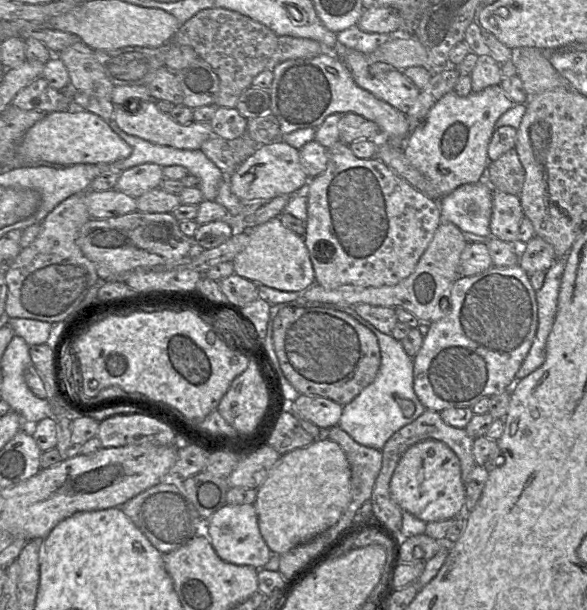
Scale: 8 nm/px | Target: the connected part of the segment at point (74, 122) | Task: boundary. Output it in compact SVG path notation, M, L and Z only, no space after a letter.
M79 108L47 113L27 130L17 146L17 154L24 158L63 166L112 163L131 153L131 146L110 128L108 121Z

